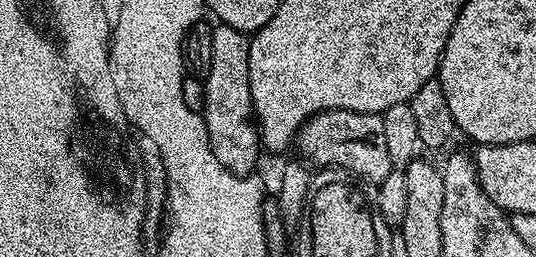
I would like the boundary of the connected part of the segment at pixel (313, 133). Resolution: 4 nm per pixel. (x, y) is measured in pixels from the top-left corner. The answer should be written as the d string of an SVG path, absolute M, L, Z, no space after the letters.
M324 109L309 117L299 127L296 149L298 145L299 151L303 153L301 156L311 166L318 165L314 167L345 169L347 173L353 173L359 179L379 183L392 170L390 141L386 138L386 125L382 121L385 120L376 113Z

